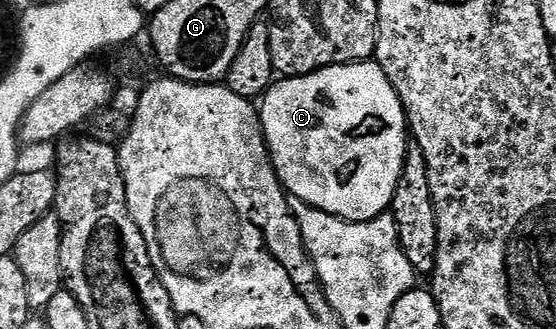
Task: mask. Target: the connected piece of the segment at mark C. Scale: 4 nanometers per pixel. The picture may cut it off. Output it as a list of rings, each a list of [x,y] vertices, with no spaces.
[[[374,61],[342,63],[336,67],[322,67],[319,71],[314,71],[308,75],[280,78],[267,90],[267,94],[262,96],[261,118],[263,121],[263,136],[267,139],[271,163],[274,165],[277,177],[288,196],[305,201],[310,207],[316,207],[350,223],[368,223],[369,220],[377,218],[378,215],[384,214],[390,208],[398,182],[401,181],[403,166],[406,165],[409,128],[407,126],[407,114],[403,112],[401,101],[393,89],[389,77],[385,77],[385,73],[378,63]]]

